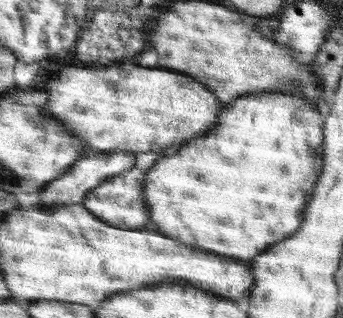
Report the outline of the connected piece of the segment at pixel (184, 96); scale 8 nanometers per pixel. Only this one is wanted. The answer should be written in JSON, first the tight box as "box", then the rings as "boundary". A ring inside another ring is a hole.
{"box":[40,65,220,154],"boundary":[[[118,65],[64,67],[46,81],[43,91],[48,98],[40,109],[64,122],[93,154],[105,151],[168,154],[216,128],[220,101],[205,84],[177,71],[136,66],[128,68],[128,72]]]}

